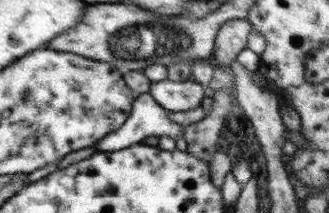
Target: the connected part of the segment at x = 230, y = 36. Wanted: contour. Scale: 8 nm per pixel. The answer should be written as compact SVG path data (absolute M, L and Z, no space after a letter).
M246 18L224 22L216 35L215 61L219 65L230 66L238 53L247 48L248 34L251 30L252 25Z

